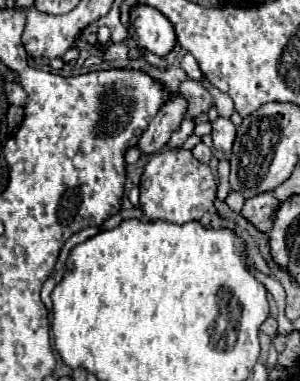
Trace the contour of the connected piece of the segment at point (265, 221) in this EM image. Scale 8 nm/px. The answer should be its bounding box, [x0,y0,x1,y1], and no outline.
[242,192,278,234]

